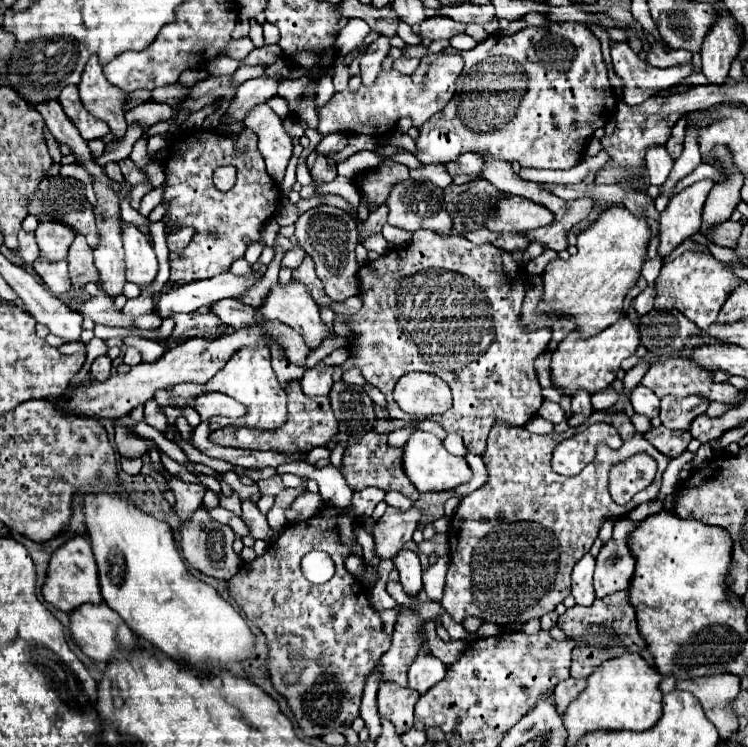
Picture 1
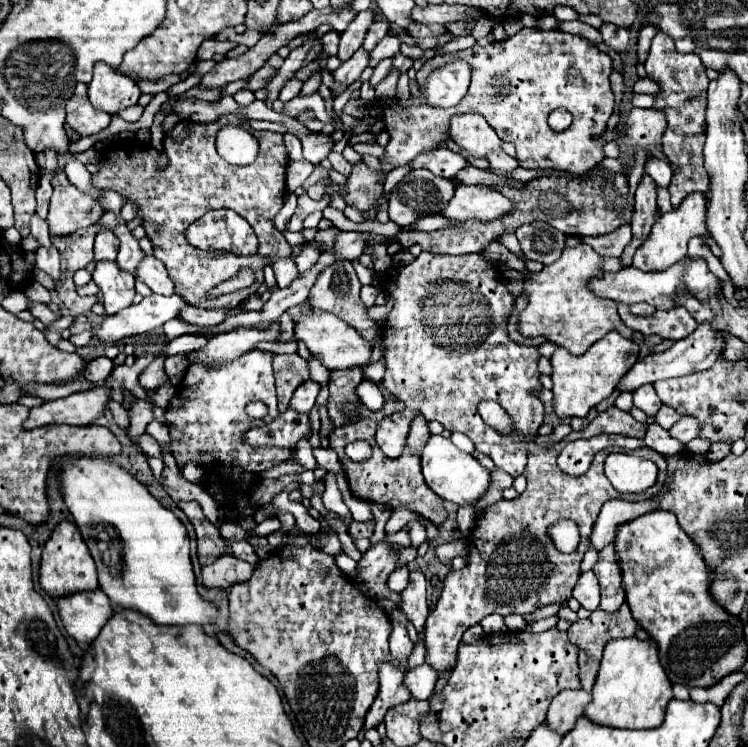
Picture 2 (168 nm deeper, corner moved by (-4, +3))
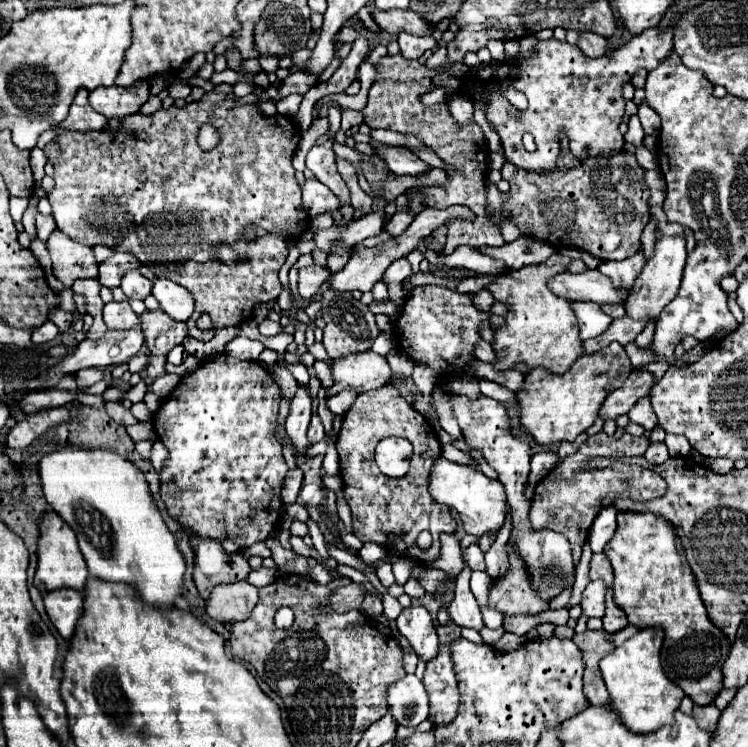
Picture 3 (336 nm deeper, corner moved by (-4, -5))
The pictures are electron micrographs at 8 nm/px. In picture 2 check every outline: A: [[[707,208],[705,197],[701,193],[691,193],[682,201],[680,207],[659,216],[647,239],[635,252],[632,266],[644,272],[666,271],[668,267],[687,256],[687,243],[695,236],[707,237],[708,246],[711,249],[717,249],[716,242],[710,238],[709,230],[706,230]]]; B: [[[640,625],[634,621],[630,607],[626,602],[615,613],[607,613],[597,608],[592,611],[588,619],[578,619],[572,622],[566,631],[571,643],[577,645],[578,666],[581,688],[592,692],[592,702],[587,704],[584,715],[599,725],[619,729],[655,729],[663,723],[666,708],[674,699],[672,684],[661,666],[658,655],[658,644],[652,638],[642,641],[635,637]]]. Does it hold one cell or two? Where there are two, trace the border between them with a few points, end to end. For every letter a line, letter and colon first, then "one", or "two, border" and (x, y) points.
A: one
B: two, border (633, 636), (611, 638), (604, 645), (592, 691)

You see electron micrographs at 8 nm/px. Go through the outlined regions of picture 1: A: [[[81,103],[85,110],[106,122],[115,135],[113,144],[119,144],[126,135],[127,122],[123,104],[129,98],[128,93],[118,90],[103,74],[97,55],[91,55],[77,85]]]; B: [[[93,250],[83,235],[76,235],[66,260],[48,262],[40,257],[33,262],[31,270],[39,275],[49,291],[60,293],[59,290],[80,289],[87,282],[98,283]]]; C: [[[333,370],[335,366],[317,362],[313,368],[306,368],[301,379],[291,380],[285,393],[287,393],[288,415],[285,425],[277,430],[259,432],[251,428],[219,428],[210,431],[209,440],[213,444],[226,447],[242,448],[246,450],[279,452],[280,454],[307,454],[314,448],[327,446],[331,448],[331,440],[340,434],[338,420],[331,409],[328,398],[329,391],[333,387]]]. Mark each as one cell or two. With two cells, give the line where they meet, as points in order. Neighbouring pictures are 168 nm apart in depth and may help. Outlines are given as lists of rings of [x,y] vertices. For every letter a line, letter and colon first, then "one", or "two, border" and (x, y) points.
A: one
B: two, border (66, 260), (68, 275), (73, 287)
C: two, border (301, 379), (300, 387), (308, 395), (327, 395)

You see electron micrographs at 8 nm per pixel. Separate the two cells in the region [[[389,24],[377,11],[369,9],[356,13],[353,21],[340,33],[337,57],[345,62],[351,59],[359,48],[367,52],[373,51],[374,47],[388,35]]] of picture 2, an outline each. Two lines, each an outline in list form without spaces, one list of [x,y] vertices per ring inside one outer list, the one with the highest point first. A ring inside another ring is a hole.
[[[371,9],[356,13],[356,17],[353,18],[353,21],[340,33],[341,40],[339,42],[337,57],[339,57],[342,62],[351,59],[351,56],[353,56],[359,48],[362,48],[370,25],[380,19],[382,19],[381,15]]]
[[[383,18],[373,22],[372,25],[370,25],[369,31],[367,31],[362,48],[367,52],[373,51],[374,47],[388,35],[390,29],[389,24],[390,23]]]

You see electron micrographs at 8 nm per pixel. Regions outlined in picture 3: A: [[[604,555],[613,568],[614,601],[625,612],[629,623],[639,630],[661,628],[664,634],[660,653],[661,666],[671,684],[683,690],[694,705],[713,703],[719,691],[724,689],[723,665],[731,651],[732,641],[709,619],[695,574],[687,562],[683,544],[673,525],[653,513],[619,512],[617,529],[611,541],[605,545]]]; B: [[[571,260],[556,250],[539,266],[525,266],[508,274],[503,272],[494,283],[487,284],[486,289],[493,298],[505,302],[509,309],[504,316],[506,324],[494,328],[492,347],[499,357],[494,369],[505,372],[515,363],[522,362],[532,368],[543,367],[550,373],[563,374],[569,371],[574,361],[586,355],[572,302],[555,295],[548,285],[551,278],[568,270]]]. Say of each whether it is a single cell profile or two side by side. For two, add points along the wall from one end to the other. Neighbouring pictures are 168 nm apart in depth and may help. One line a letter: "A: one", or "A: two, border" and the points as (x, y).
A: one
B: one

